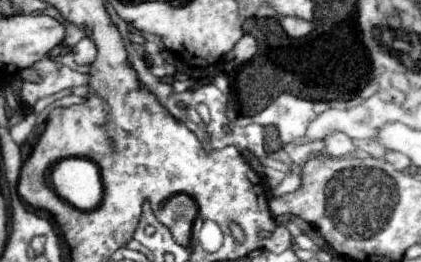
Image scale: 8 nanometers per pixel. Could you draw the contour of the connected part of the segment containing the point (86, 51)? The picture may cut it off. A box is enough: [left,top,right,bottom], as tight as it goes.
[72,37,96,65]

